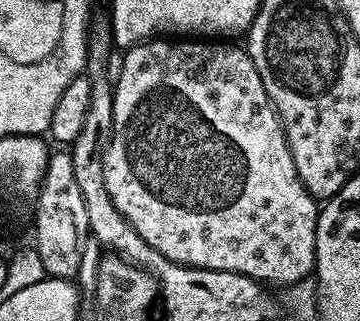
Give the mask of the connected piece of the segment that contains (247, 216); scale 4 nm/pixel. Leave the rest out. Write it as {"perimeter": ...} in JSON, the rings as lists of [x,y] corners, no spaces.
{"perimeter":[[[152,39],[143,41],[140,45],[134,45],[133,48],[126,50],[122,54],[123,62],[119,65],[119,78],[116,76],[113,81],[115,94],[113,95],[113,127],[111,128],[111,142],[107,145],[107,150],[103,153],[103,166],[105,167],[105,191],[109,191],[109,199],[113,203],[113,207],[117,207],[117,211],[121,211],[121,215],[131,224],[133,231],[137,231],[137,235],[141,235],[141,239],[145,239],[145,243],[149,243],[149,247],[153,247],[157,251],[161,251],[161,255],[165,255],[171,261],[175,261],[179,265],[189,265],[193,269],[216,269],[217,271],[233,271],[240,273],[246,277],[252,277],[254,281],[260,283],[268,283],[272,281],[275,285],[283,285],[282,287],[290,287],[298,285],[300,281],[306,281],[314,274],[315,271],[315,232],[317,231],[317,221],[320,206],[317,204],[316,198],[312,197],[311,192],[304,187],[301,179],[297,175],[297,167],[293,163],[293,155],[287,146],[287,136],[283,134],[283,125],[279,122],[279,117],[275,113],[275,109],[271,106],[269,95],[265,91],[265,83],[261,83],[261,75],[257,75],[257,67],[253,67],[253,59],[247,54],[246,48],[239,43],[224,43],[219,39]]]}

